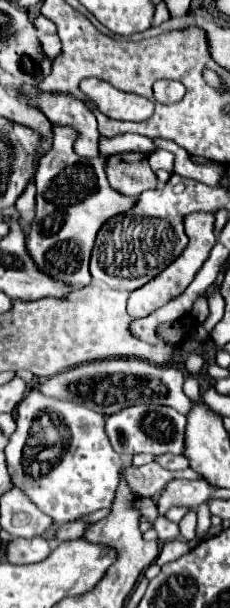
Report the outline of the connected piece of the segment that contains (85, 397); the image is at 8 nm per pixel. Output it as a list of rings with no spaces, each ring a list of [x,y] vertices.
[[[119,357],[119,359],[103,359],[103,361],[91,361],[91,363],[71,367],[43,381],[39,391],[47,397],[83,405],[101,415],[113,415],[121,409],[127,409],[131,405],[141,405],[141,403],[167,405],[185,415],[187,409],[191,407],[191,401],[181,387],[183,387],[183,371],[175,365],[153,365],[147,363],[145,359]]]

